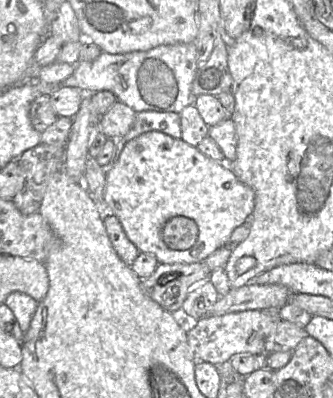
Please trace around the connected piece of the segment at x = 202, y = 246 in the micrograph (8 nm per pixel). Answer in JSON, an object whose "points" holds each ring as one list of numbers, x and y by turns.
{"points":[[157,130,129,140,116,163,105,174,105,213,115,215,139,251,151,253,159,263,203,261,215,250,227,245,233,230,249,221,255,206,253,189,242,183,231,167,210,159,181,138]]}

